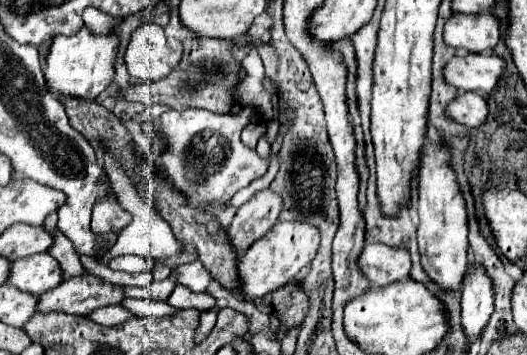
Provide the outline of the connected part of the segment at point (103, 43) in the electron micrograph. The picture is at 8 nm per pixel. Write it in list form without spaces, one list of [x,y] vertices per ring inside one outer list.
[[[81,27],[79,33],[65,37],[57,35],[53,39],[53,45],[45,59],[45,79],[53,93],[83,97],[83,99],[95,99],[101,91],[105,91],[115,75],[117,65],[117,53],[119,53],[121,37],[115,31],[109,31],[107,35],[95,35],[89,27]]]

